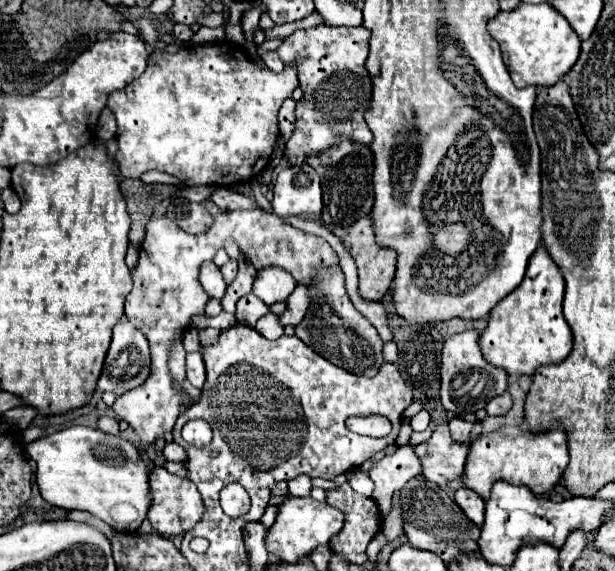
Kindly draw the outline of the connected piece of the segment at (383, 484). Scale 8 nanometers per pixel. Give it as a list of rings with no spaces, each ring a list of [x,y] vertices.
[[[430,428],[423,432],[413,432],[410,439],[412,444],[397,448],[395,454],[385,456],[383,460],[379,460],[377,464],[371,466],[369,476],[375,482],[373,500],[381,508],[379,512],[381,512],[383,518],[391,512],[393,492],[401,490],[407,480],[411,480],[413,476],[419,476],[421,474],[421,464],[419,464],[416,454],[413,454],[413,448],[417,444],[427,441],[432,434],[433,430]]]

